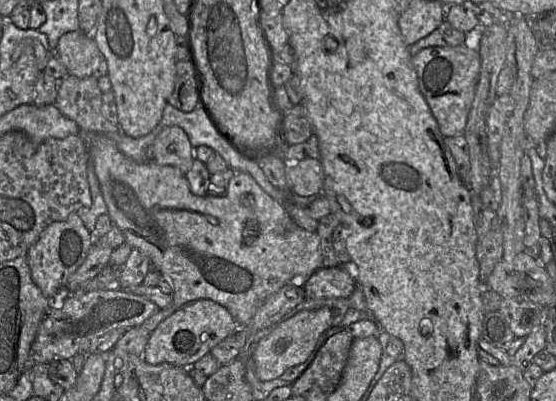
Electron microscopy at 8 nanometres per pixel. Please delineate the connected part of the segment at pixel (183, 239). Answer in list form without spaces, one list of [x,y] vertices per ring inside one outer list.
[[[80,131],[79,135],[84,137],[87,142],[89,160],[93,165],[94,173],[99,182],[99,187],[107,206],[107,214],[111,219],[112,225],[117,226],[122,231],[125,243],[127,243],[132,249],[138,249],[147,255],[151,260],[152,266],[157,268],[161,275],[172,284],[172,304],[167,308],[158,309],[157,312],[142,323],[141,327],[148,332],[152,332],[164,319],[172,315],[182,306],[200,299],[212,300],[222,305],[231,313],[239,326],[245,326],[253,318],[259,307],[270,296],[277,293],[287,284],[303,287],[306,279],[322,267],[320,241],[317,233],[309,232],[299,227],[288,214],[285,205],[269,196],[249,173],[235,172],[229,182],[225,194],[222,196],[208,194],[204,196],[196,196],[190,191],[188,181],[178,168],[170,165],[158,165],[153,161],[136,163],[119,151],[112,137],[102,133],[85,133],[84,131]]]

